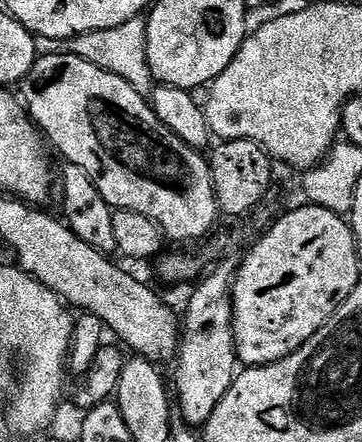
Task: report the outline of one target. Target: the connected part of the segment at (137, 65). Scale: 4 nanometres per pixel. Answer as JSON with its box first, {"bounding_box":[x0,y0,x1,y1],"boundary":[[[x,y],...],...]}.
{"bounding_box":[34,17,156,96],"boundary":[[[145,17],[133,18],[116,28],[84,32],[75,38],[35,37],[34,43],[41,56],[56,56],[57,54],[80,56],[80,60],[88,60],[88,64],[96,64],[96,68],[104,68],[104,72],[112,72],[112,76],[120,76],[120,80],[128,80],[128,84],[132,84],[136,92],[147,96],[153,95],[156,83],[150,74],[148,64]]]}

